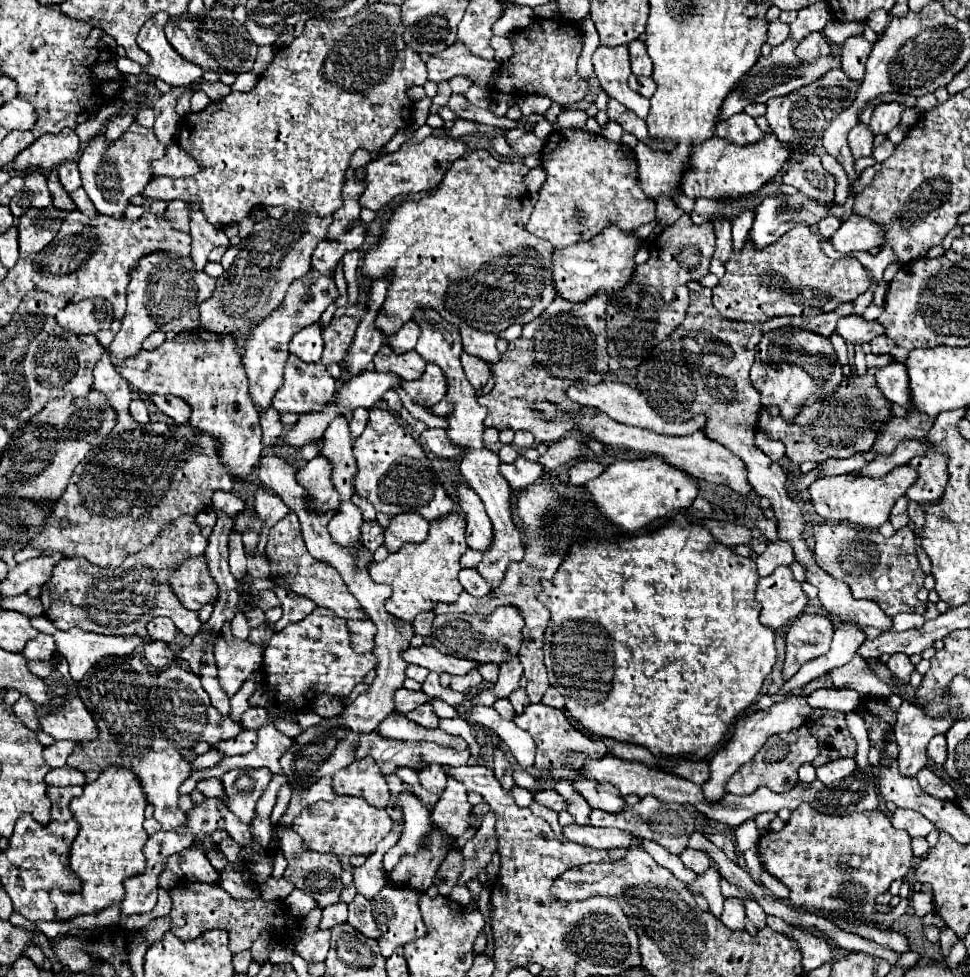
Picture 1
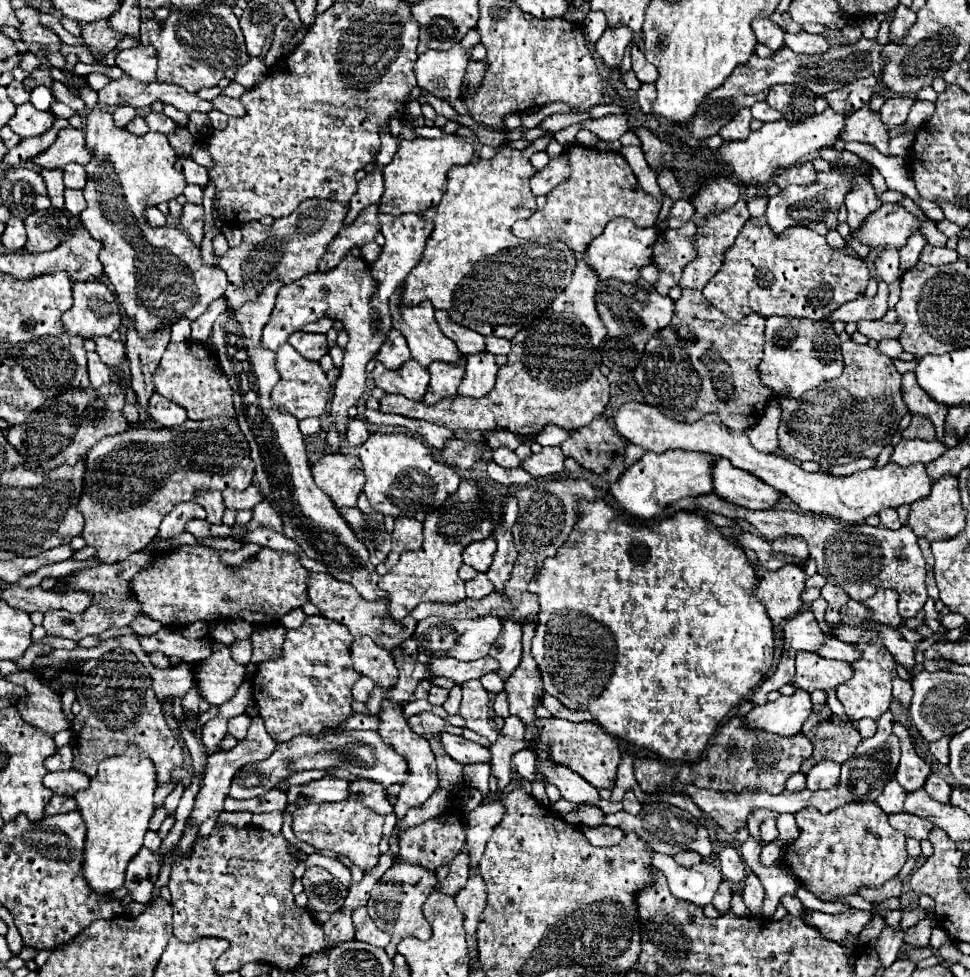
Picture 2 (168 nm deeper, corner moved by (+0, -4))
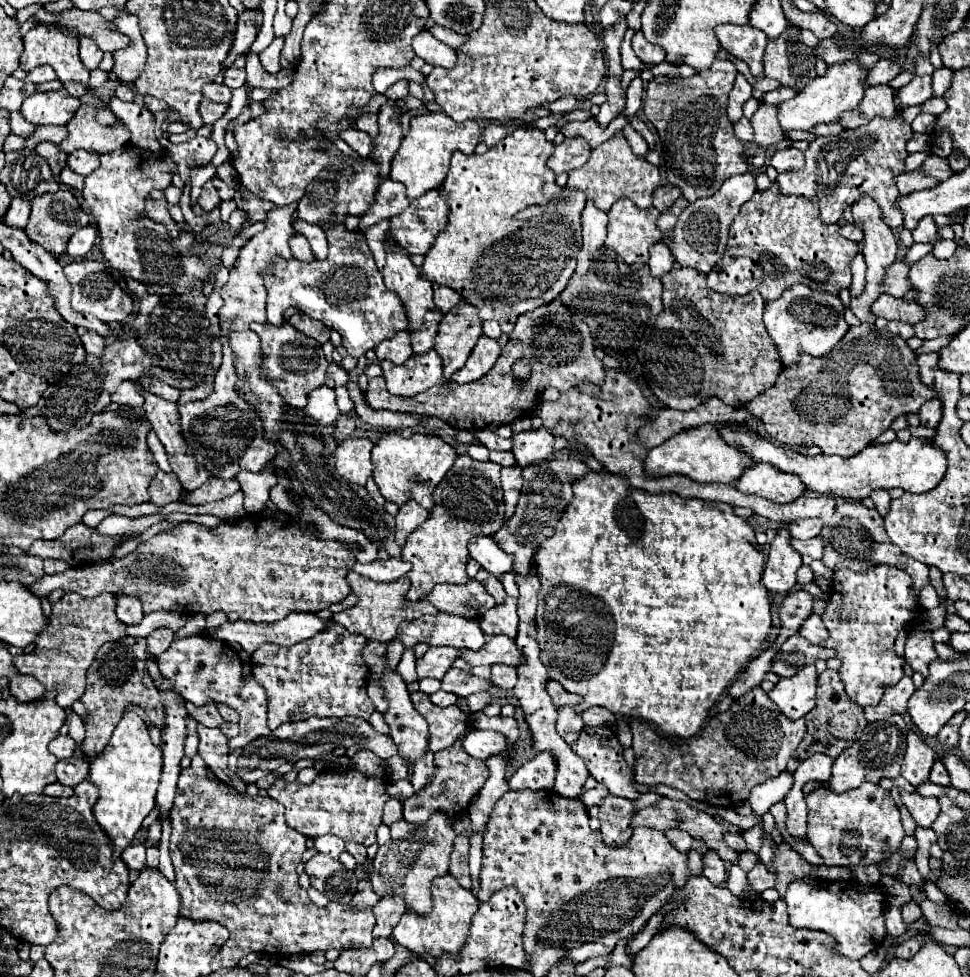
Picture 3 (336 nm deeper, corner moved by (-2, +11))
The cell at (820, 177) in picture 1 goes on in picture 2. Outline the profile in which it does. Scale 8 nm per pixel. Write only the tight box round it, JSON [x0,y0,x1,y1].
[775,162,815,188]

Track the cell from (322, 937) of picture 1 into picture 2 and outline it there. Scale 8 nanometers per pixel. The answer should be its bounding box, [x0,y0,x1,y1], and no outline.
[323,908,355,946]

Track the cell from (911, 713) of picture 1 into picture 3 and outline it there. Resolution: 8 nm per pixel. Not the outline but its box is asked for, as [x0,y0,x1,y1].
[901,731,935,785]

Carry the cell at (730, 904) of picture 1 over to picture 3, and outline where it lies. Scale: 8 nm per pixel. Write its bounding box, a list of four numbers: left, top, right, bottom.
[703,851,727,885]

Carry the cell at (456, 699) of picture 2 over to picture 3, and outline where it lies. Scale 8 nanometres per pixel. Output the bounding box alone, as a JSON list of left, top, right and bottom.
[429,691,457,707]

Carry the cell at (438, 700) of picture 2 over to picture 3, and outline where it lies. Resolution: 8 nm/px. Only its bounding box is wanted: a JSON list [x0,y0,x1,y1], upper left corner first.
[441,669,491,697]

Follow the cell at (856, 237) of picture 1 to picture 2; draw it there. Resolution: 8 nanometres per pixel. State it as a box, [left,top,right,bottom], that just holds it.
[851,204,921,248]

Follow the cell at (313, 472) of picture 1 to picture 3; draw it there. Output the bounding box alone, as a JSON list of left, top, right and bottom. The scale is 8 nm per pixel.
[335,439,373,485]

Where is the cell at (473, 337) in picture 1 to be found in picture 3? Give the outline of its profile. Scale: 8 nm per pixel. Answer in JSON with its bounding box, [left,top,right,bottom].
[433,285,461,315]

